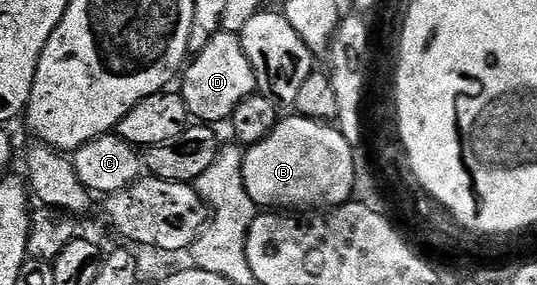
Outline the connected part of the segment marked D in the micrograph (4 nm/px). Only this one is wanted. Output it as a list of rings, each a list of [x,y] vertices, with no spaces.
[[[224,30],[217,32],[213,41],[182,68],[182,79],[181,94],[188,116],[203,125],[226,124],[237,105],[241,105],[245,97],[256,94],[253,65],[249,65],[249,57],[245,57],[239,36]]]

